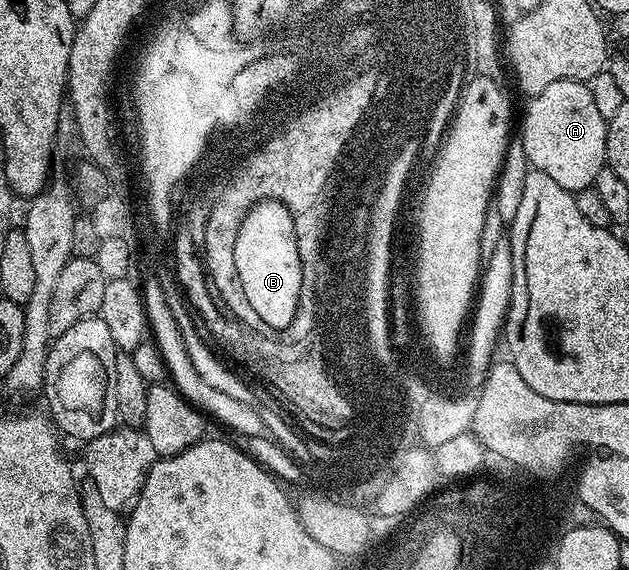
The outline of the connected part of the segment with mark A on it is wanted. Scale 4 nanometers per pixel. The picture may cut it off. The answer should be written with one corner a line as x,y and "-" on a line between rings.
560,80
551,82
547,90
532,97
528,101
529,109
525,112
525,125
519,129
519,135
525,147
528,167
535,172
550,176
554,182
559,182
563,190
574,194
585,188
594,187
597,183
599,170
606,167
605,163
605,125
607,121
591,99
588,83
579,80

